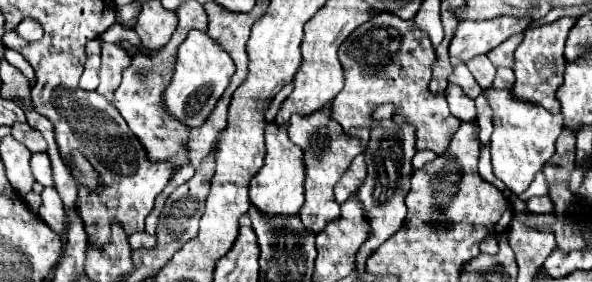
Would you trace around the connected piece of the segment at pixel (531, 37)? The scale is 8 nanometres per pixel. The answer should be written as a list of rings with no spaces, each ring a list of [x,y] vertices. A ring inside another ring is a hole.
[[[564,17],[564,19],[554,21],[552,25],[540,25],[540,27],[528,29],[524,33],[524,41],[516,47],[516,53],[514,53],[516,83],[514,83],[512,93],[518,99],[538,103],[538,105],[546,107],[550,113],[560,113],[560,103],[556,101],[556,91],[562,85],[562,75],[564,75],[564,67],[566,67],[564,45],[566,45],[568,33],[574,27],[574,23],[576,23],[574,17]]]

